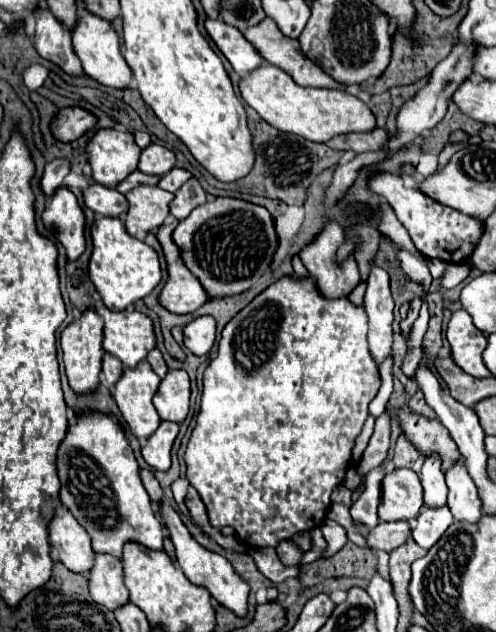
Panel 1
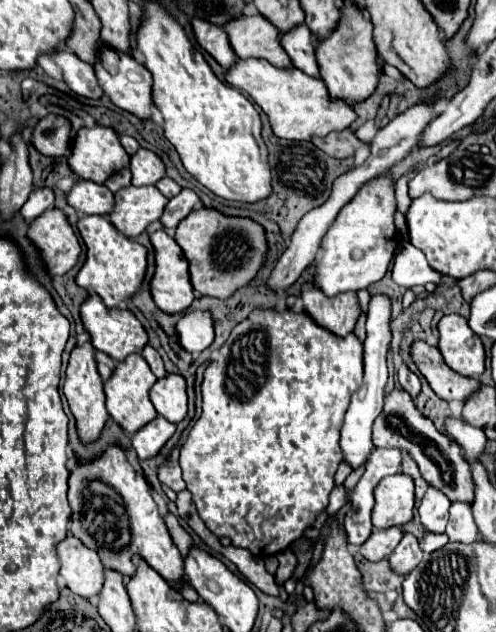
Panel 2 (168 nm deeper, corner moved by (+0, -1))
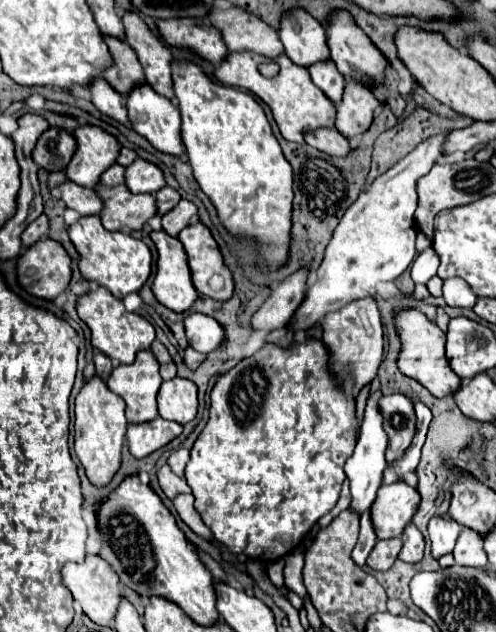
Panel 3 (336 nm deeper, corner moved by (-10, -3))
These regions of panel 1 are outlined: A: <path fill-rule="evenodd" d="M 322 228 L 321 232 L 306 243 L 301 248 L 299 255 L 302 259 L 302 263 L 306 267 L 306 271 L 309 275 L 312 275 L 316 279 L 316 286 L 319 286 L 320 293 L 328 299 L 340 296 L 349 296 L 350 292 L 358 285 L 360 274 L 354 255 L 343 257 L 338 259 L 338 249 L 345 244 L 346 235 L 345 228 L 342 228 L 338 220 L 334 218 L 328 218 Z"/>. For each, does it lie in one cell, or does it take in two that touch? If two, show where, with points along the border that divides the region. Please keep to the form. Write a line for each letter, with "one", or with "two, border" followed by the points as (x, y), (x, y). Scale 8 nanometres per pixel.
A: one

